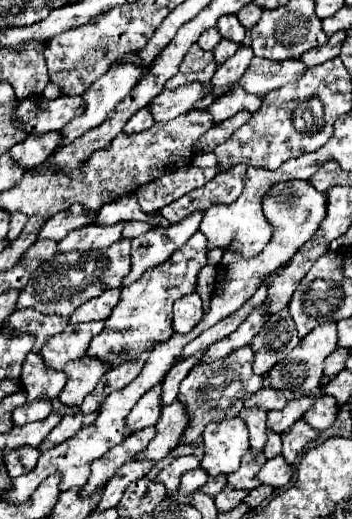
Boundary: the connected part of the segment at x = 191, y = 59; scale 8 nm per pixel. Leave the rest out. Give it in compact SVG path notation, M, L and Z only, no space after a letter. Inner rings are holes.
M193 44L193 48L189 48L189 52L185 54L179 72L165 84L167 90L175 90L181 84L189 84L189 82L209 82L215 74L217 62L213 58L211 52L205 52L203 48L199 48L199 44Z

